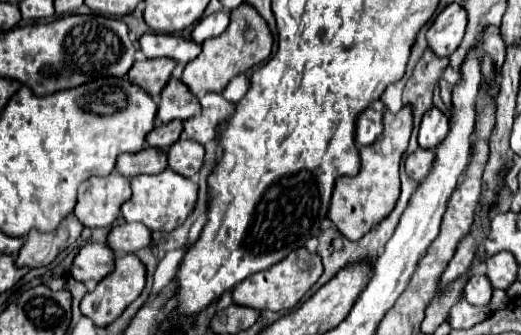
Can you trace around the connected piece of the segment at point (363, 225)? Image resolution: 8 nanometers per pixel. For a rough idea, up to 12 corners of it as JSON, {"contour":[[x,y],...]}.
{"contour":[[413,109],[383,111],[361,169],[333,187],[329,219],[357,241],[389,215]]}

